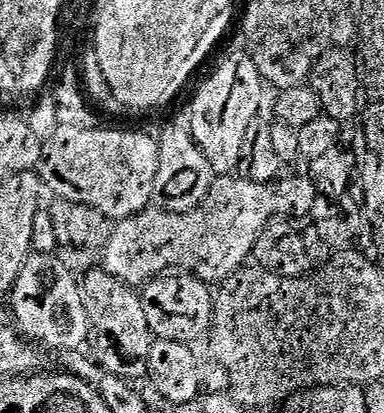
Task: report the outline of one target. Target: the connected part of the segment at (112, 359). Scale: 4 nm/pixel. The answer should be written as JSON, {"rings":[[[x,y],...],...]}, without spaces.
{"rings":[[[96,267],[79,281],[81,303],[87,312],[87,345],[93,360],[105,371],[132,383],[148,376],[149,351],[153,334],[149,319],[145,319],[142,296],[121,279],[109,275],[107,270]]]}

